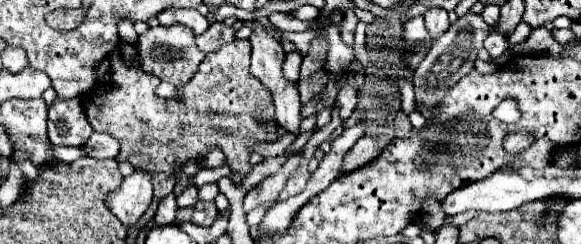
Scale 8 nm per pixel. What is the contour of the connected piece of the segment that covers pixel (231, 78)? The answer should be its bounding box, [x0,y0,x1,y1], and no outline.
[81,39,277,199]

